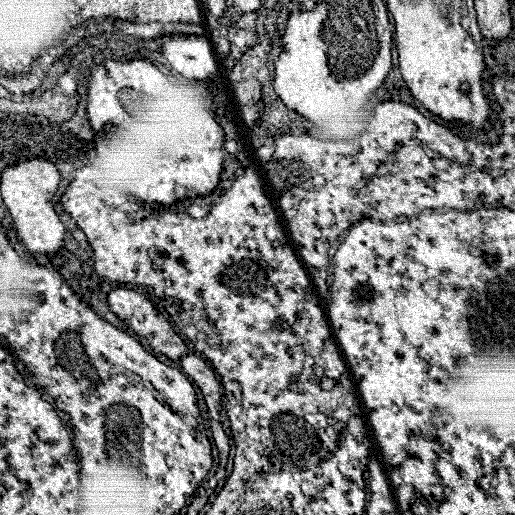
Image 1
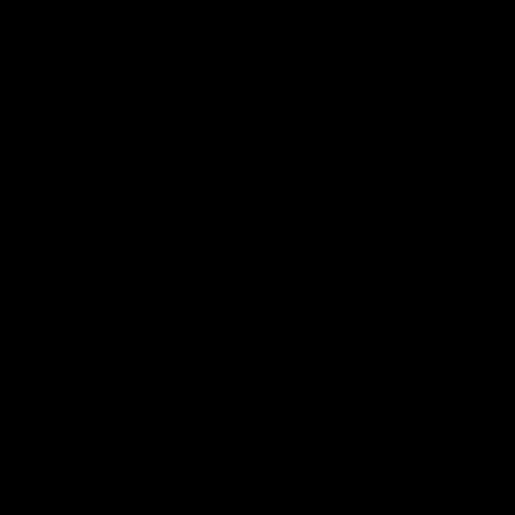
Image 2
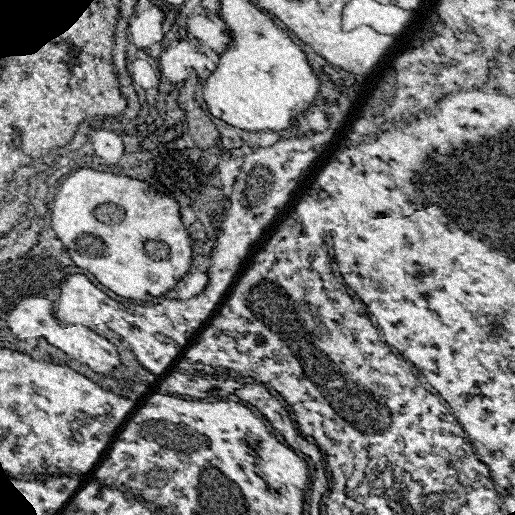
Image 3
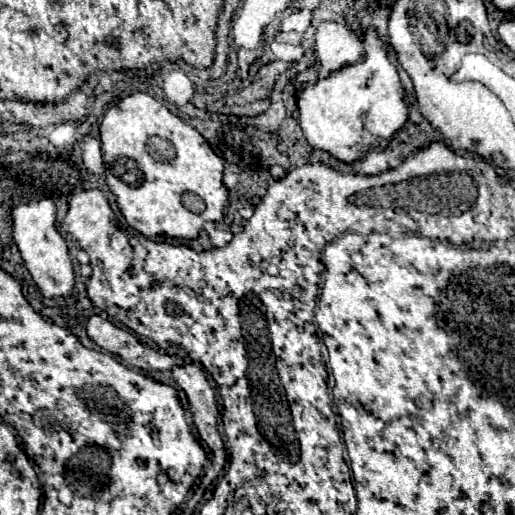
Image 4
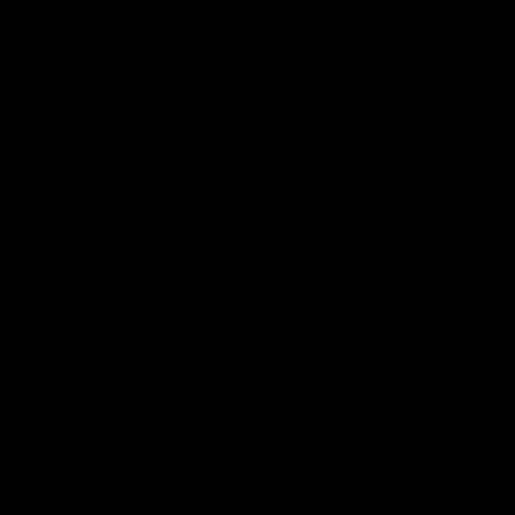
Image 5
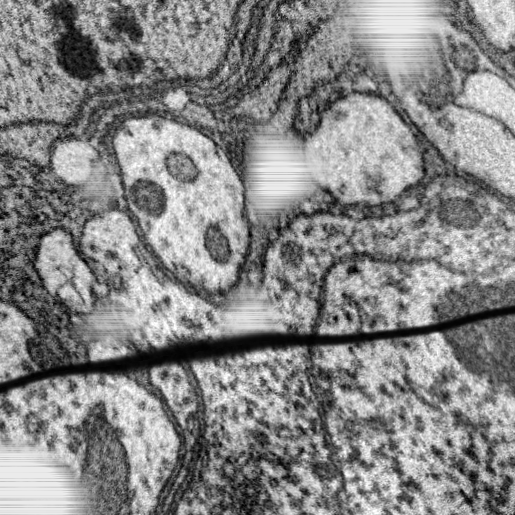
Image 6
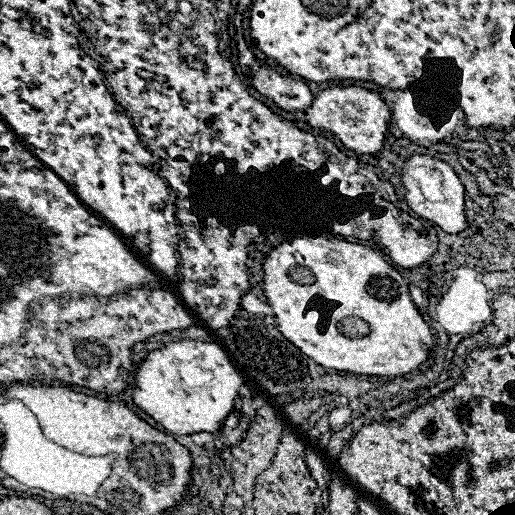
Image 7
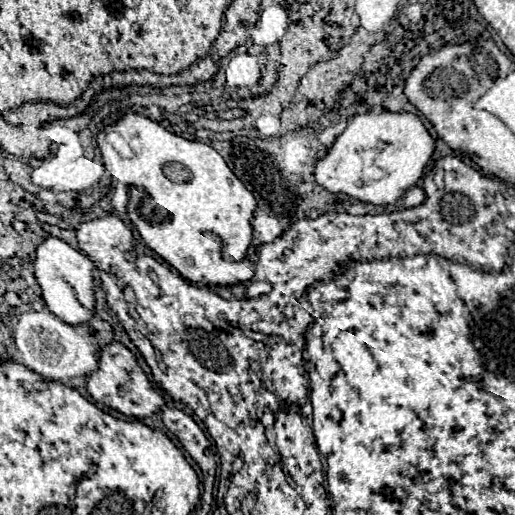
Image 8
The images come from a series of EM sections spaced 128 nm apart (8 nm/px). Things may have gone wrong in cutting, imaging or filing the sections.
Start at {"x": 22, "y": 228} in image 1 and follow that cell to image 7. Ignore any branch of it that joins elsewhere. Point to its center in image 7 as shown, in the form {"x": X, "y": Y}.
{"x": 435, "y": 194}

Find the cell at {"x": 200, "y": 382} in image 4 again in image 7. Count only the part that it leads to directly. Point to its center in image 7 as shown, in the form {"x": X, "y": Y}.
{"x": 292, "y": 95}

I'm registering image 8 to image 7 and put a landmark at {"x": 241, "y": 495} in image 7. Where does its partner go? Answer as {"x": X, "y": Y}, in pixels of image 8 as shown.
{"x": 355, "y": 30}

